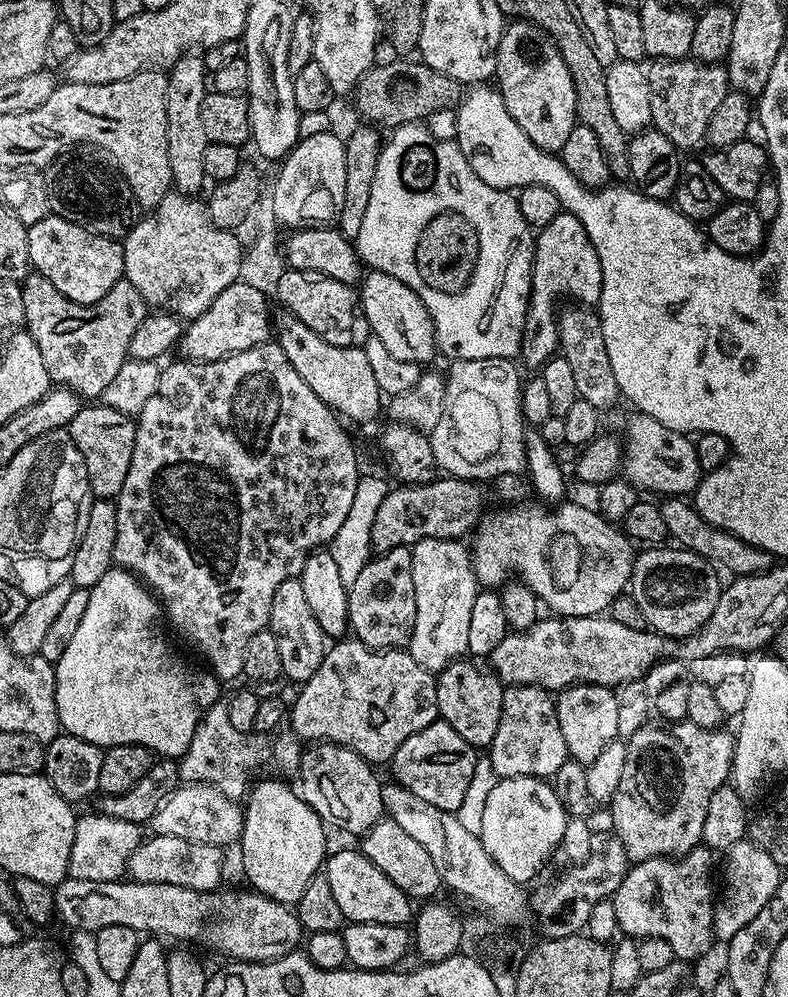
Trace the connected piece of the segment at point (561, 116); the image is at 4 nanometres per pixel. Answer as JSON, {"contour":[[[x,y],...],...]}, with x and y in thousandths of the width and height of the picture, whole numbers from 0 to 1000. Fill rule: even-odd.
{"contour":[[[655,18],[641,27],[629,51],[627,84],[647,118],[662,126],[668,138],[690,152],[711,153],[734,122],[728,86],[708,46],[681,24]]]}

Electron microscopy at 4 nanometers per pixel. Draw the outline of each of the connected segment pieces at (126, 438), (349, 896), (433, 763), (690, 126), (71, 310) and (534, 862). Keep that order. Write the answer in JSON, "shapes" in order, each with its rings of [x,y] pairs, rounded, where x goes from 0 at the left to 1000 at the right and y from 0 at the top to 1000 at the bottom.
{"shapes":[[[[117,403],[104,407],[99,415],[88,423],[84,432],[91,436],[94,447],[99,447],[99,455],[104,455],[104,463],[109,463],[112,491],[118,498],[141,502],[151,497],[155,483],[160,483],[160,471],[165,471],[165,459],[170,455],[170,439],[173,438],[173,422],[166,416],[152,414],[148,410],[128,403]]],[[[451,850],[447,851],[437,851],[433,855],[423,854],[412,862],[409,872],[414,885],[419,885],[419,894],[424,896],[424,901],[429,904],[429,910],[434,913],[438,924],[449,927],[454,925],[485,925],[486,927],[516,928],[525,919],[524,904],[514,895],[505,893],[505,889],[500,889],[500,885],[495,885],[495,881],[490,881],[490,877],[485,877],[485,873],[480,873],[480,869],[475,869],[475,865],[470,865],[470,861],[464,861],[462,856]]],[[[556,720],[505,748],[496,760],[495,771],[503,777],[499,778],[501,785],[515,788],[520,796],[530,796],[530,800],[556,808],[556,812],[579,815],[581,808],[586,808],[591,788],[596,788],[605,761],[605,751],[595,748],[591,740],[584,739],[569,725]]],[[[827,58],[821,61],[820,71],[825,82],[826,127],[845,134],[845,138],[850,138],[850,142],[864,150],[881,147],[887,140],[892,141],[902,115],[926,90],[923,67],[914,62],[897,64],[882,58]]],[[[42,272],[30,278],[25,285],[28,291],[28,311],[30,312],[30,329],[48,343],[48,351],[53,355],[53,363],[58,363],[58,371],[63,375],[67,386],[80,387],[103,399],[127,399],[135,387],[140,386],[154,370],[159,361],[164,360],[162,348],[165,339],[170,339],[170,331],[175,331],[180,319],[188,316],[189,306],[183,304],[180,295],[165,282],[155,280],[140,287],[140,295],[124,299],[118,305],[89,303],[63,284],[53,274]]],[[[683,778],[635,780],[627,792],[622,792],[622,800],[617,800],[612,832],[607,838],[637,877],[665,889],[669,883],[684,877],[685,870],[699,861],[701,854],[714,848],[721,821],[721,811],[694,781]]]]}

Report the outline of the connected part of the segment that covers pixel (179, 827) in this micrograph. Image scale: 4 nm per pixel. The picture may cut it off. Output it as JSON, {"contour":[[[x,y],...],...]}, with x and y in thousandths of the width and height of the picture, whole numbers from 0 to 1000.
{"contour":[[[234,784],[214,796],[201,812],[195,812],[190,835],[194,839],[236,841],[236,845],[256,845],[283,852],[284,847],[298,848],[303,844],[308,827],[308,809],[289,800],[282,792],[269,786]]]}

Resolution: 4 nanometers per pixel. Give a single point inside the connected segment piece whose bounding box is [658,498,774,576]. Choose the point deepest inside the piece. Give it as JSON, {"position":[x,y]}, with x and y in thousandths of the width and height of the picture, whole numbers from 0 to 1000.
{"position":[868,524]}

